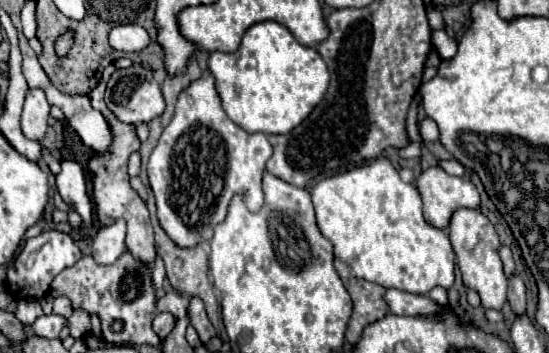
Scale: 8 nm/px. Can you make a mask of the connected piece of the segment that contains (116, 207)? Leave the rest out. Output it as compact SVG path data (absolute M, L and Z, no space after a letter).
M110 64L102 73L102 78L98 83L98 88L94 92L88 94L92 106L96 110L100 110L112 132L114 132L114 144L110 146L110 152L104 152L104 154L98 154L90 160L90 170L94 172L94 204L96 204L96 214L98 214L98 220L102 226L110 226L114 224L118 218L124 218L126 224L128 224L128 238L126 238L126 248L128 252L138 258L142 264L150 266L152 268L152 262L156 258L156 248L154 248L154 232L152 232L152 226L150 226L150 216L148 216L148 210L146 210L146 204L140 200L140 196L130 188L130 182L128 182L128 172L126 172L126 162L128 162L128 156L132 154L132 140L134 140L134 152L140 148L140 140L136 136L136 128L134 124L124 124L120 122L110 110L108 106L104 104L104 96L110 76L116 70L114 64Z

